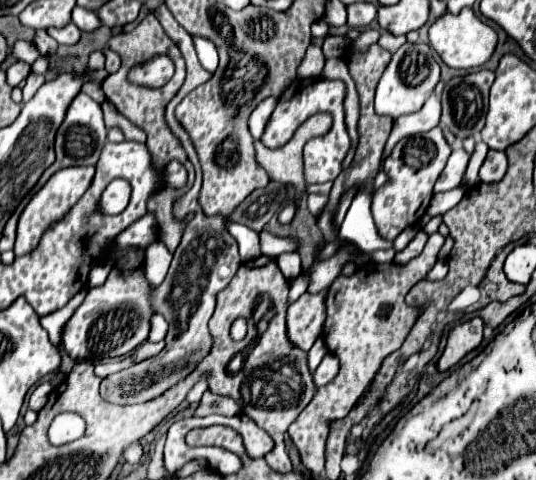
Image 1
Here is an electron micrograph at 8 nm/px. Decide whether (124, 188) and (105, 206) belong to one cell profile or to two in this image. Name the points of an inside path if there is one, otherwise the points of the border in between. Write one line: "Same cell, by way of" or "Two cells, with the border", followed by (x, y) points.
Same cell, by way of (114, 202)

